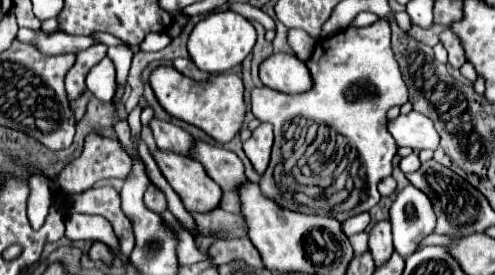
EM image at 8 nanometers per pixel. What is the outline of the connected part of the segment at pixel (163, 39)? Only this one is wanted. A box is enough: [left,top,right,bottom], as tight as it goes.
[141,32,171,52]

